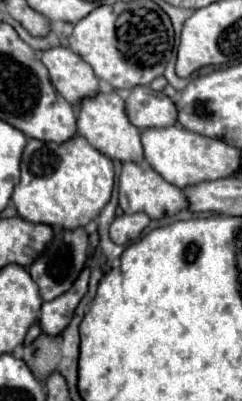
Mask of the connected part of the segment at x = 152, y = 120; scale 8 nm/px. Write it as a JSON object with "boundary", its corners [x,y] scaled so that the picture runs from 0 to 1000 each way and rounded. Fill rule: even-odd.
{"boundary":[[[554,217],[537,242],[521,247],[521,277],[529,277],[529,292],[537,302],[579,317],[579,322],[661,322],[661,317],[702,317],[736,302],[736,277],[727,277],[727,262],[702,242],[686,237],[645,237],[661,227],[628,227],[620,217]]]}

